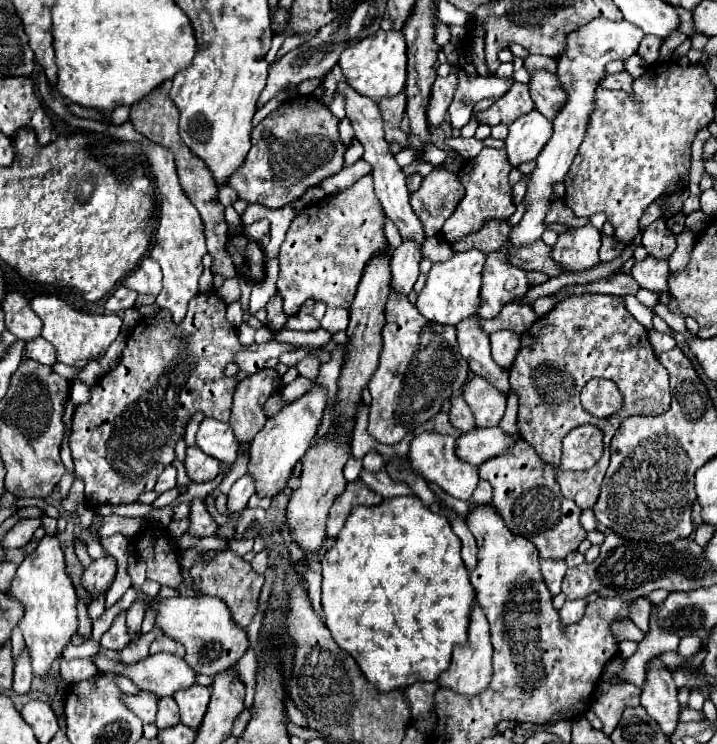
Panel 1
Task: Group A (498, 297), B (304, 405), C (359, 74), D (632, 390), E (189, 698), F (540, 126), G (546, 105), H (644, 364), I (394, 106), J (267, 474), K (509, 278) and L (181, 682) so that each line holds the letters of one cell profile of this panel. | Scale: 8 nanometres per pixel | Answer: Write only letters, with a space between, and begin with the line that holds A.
A K
B J
C
D H
E
F
G
I
L

